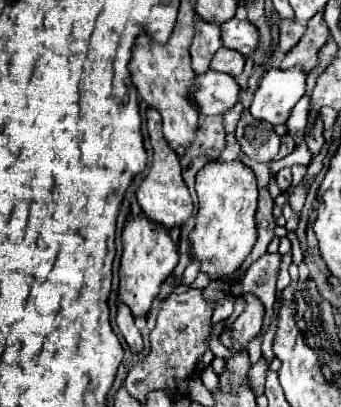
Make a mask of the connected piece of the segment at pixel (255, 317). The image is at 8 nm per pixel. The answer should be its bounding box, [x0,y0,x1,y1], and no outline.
[232,294,264,346]

